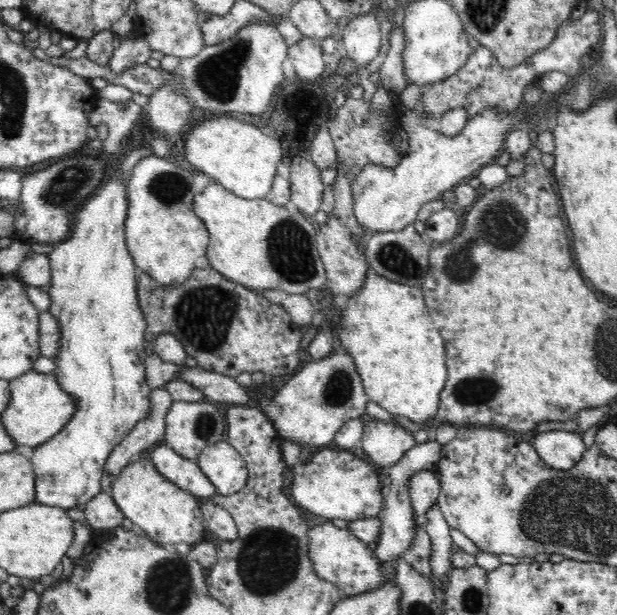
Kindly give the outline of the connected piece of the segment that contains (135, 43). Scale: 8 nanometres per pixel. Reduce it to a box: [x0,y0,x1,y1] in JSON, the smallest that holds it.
[107,36,153,74]

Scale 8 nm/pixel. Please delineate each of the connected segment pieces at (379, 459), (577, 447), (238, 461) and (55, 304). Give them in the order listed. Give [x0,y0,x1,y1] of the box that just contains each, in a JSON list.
[[362,418,417,468],[531,430,586,470],[196,441,248,496],[30,170,152,510]]

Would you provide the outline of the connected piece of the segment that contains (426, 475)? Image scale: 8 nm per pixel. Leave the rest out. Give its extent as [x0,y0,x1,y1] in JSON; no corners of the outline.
[408,470,440,529]

